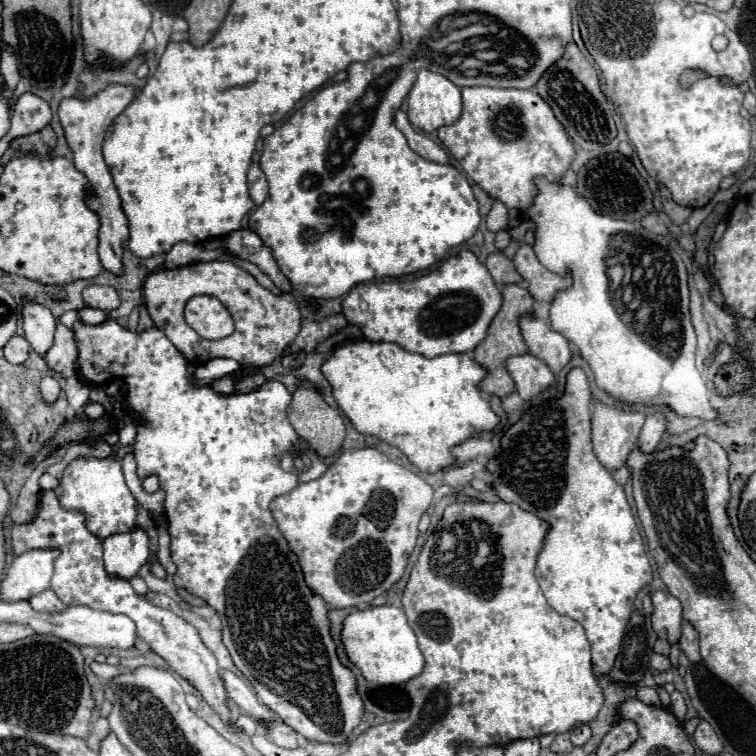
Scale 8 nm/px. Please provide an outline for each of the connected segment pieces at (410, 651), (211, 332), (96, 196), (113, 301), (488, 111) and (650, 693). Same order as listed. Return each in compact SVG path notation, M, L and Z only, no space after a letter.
M374 606L354 610L342 628L342 642L348 658L356 664L368 682L382 686L398 686L422 672L422 652L416 642L414 630L408 626L404 610L396 606Z
M194 296L184 308L184 318L202 338L219 340L232 334L230 312L214 296Z
M112 84L106 90L100 90L98 94L94 94L92 98L84 98L84 100L82 98L66 98L58 106L58 118L64 128L68 148L74 154L74 164L90 182L86 206L92 212L96 212L100 218L100 232L98 232L100 260L102 260L104 268L114 274L122 272L122 244L126 244L126 240L128 240L128 220L122 212L120 196L112 182L110 170L102 158L102 142L104 142L108 126L134 100L134 94L136 94L136 90L130 86Z
M90 284L84 288L82 292L86 306L92 308L100 308L104 312L110 312L114 308L120 306L120 296L112 286L98 286L98 284Z
M472 86L462 88L464 110L456 124L442 126L438 130L438 138L450 150L450 154L460 162L462 170L474 184L480 184L492 198L504 202L508 208L528 210L534 204L538 188L534 178L548 178L550 182L560 182L564 172L576 158L574 144L570 136L564 132L564 126L556 120L552 108L544 102L544 98L532 90L506 90L506 88L488 88L488 86Z
M638 688L638 700L646 700L650 706L662 706L658 692L654 688Z

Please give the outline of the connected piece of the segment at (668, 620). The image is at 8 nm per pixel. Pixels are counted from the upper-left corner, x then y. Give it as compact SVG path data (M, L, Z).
M654 592L652 594L652 628L654 632L668 640L670 644L676 644L680 640L680 624L682 624L682 606L670 592Z

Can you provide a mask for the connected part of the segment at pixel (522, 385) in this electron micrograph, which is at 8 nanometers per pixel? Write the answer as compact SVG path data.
M532 354L512 356L506 362L506 368L516 382L516 392L524 400L532 400L548 386L556 386L556 378L550 372L550 368Z

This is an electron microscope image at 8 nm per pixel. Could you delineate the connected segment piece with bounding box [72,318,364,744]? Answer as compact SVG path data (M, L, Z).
M106 318L102 324L86 324L82 320L74 322L72 326L76 344L78 344L78 372L82 378L86 378L86 382L93 386L102 386L106 382L114 380L122 380L124 388L126 388L126 402L130 406L130 410L140 416L138 422L138 434L134 440L134 458L138 464L138 478L144 480L146 476L154 474L160 480L160 488L166 492L166 500L164 500L164 510L166 510L166 520L168 520L168 534L170 534L170 552L172 552L172 560L178 566L178 572L174 574L174 584L178 588L188 590L190 594L202 598L208 602L208 606L212 606L220 618L222 618L222 636L224 636L224 646L228 648L236 668L252 682L258 698L272 708L280 720L284 724L288 724L290 728L294 728L298 734L302 734L304 738L308 738L310 742L328 742L328 744L340 744L344 740L348 740L350 732L360 724L362 714L364 714L364 702L360 700L358 694L358 682L356 682L356 674L346 668L340 658L338 658L338 644L334 644L332 634L330 634L330 618L328 618L328 606L324 602L322 596L318 596L316 592L312 592L302 576L302 568L298 564L296 554L290 550L288 542L284 540L284 536L280 534L272 512L270 512L270 502L276 496L282 496L286 492L290 492L292 488L298 486L298 474L292 472L284 472L280 468L280 456L286 454L298 440L296 430L290 426L288 418L286 418L286 408L292 402L292 394L286 390L286 386L282 382L276 380L268 380L264 386L260 386L254 392L248 394L230 394L230 396L222 396L218 392L212 390L212 386L194 386L192 382L188 382L186 376L186 358L178 352L178 348L166 338L164 332L160 332L158 328L148 328L144 332L132 332L126 326L122 326L120 322L116 322L114 318Z

